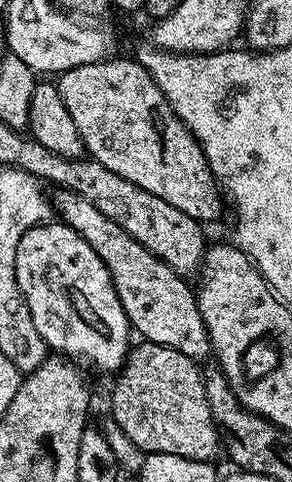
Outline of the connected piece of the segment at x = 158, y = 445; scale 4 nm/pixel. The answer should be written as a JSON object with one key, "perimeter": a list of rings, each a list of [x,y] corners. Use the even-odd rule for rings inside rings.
{"perimeter":[[[141,341],[139,345],[129,349],[124,365],[115,375],[117,378],[112,386],[111,421],[116,422],[118,428],[122,428],[122,432],[126,432],[126,436],[130,436],[133,444],[144,451],[145,455],[169,454],[203,462],[212,462],[216,457],[221,457],[220,434],[210,416],[210,404],[206,404],[204,375],[197,359],[162,344]]]}

